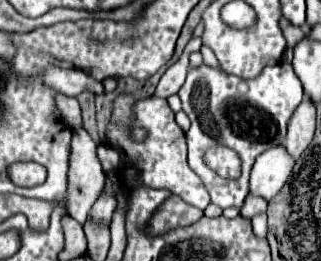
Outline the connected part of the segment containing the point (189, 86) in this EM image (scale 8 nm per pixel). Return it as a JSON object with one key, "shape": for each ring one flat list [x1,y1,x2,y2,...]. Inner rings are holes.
{"shape":[[290,63,264,67,264,71,256,79,240,79,236,75,228,75,224,71,216,71,202,65,198,69,188,71,186,83,180,87,178,95,182,99,184,113,192,121,186,133,188,165,206,185,214,205,222,209,242,209,242,203,248,195,250,169,256,157,268,151,270,147,284,143,290,115,294,115,294,107,302,103,304,93,300,79,296,77],[214,145,224,145,238,153,242,161,242,175,238,179,224,179,206,165,204,153]]}

